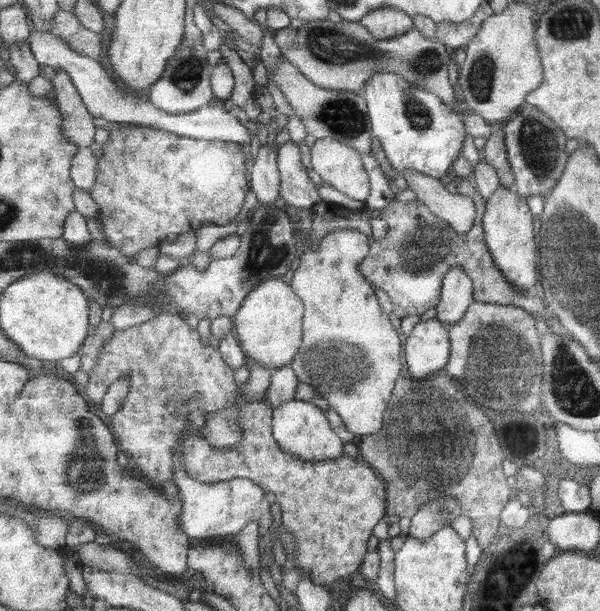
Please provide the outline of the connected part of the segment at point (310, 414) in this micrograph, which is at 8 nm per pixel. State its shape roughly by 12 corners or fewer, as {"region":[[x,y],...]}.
{"region":[[295,399],[275,407],[282,448],[337,460],[346,441],[326,409]]}

